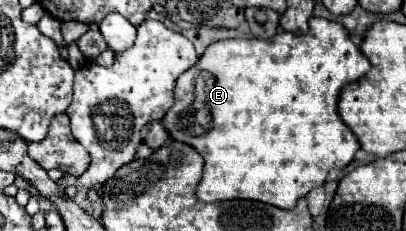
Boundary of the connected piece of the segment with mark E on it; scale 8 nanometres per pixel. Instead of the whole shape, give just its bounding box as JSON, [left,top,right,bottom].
[163,16,371,210]

